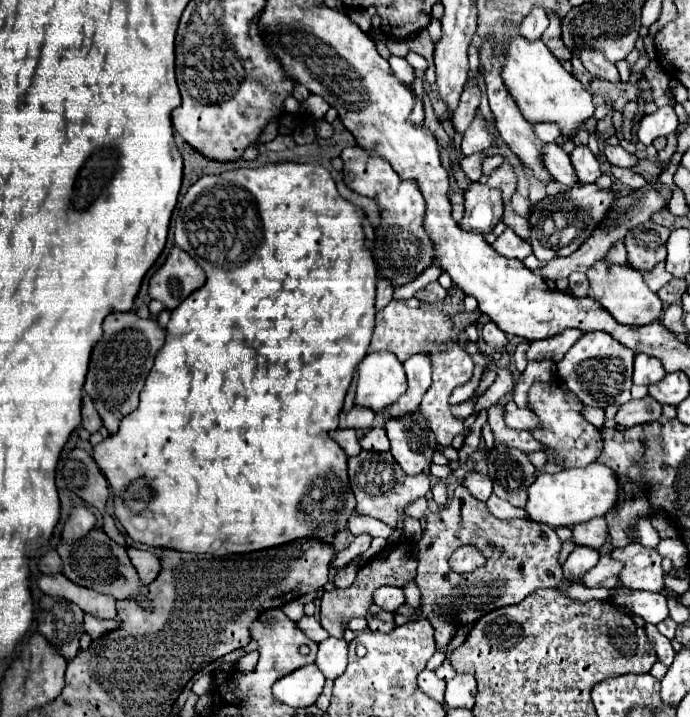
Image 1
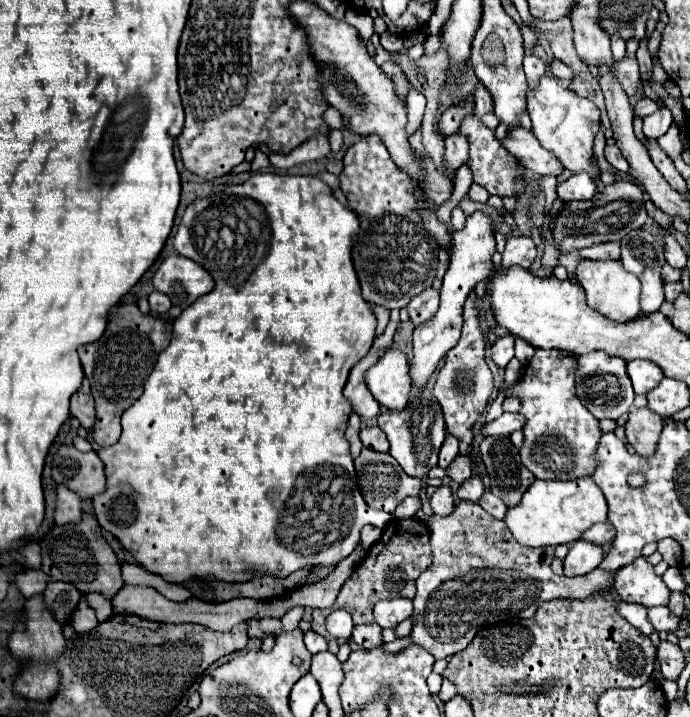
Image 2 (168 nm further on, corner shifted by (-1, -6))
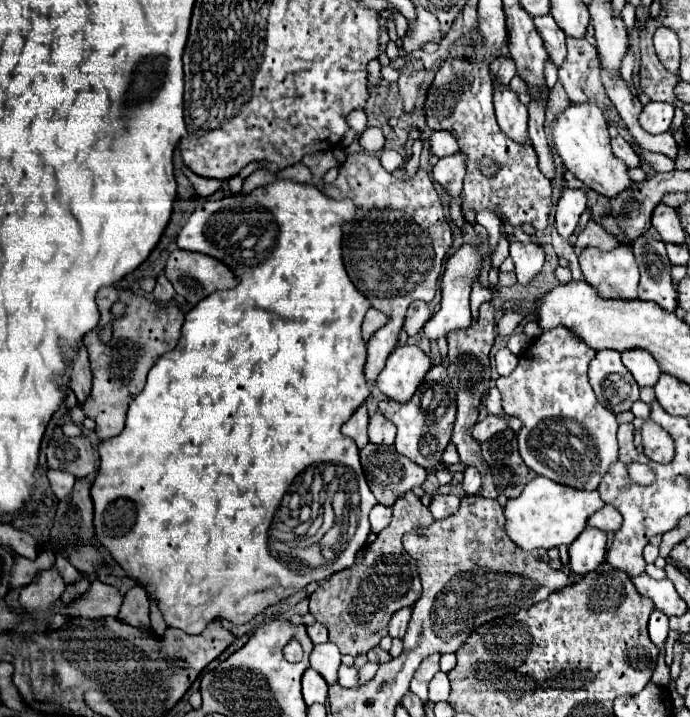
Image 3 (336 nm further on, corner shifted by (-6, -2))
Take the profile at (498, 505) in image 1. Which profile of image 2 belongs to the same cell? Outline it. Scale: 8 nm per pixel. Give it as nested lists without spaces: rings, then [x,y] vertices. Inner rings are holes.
[[[489,488],[485,490],[485,496],[481,496],[481,502],[479,502],[489,514],[493,514],[495,518],[505,518],[505,512],[507,512],[507,506],[501,498],[497,498]]]

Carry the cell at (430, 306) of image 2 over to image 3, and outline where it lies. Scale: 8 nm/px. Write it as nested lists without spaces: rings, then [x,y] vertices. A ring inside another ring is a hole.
[[[414,300],[408,308],[408,314],[406,314],[406,320],[404,320],[404,330],[408,332],[408,336],[414,336],[422,330],[422,326],[430,320],[432,316],[432,308],[428,302],[424,300]]]

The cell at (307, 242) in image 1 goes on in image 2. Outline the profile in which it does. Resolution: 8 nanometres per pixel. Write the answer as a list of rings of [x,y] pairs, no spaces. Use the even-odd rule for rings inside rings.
[[[253,174],[245,184],[233,184],[229,186],[219,198],[201,198],[201,200],[195,200],[191,206],[187,206],[183,218],[181,218],[181,224],[179,224],[179,230],[173,238],[173,246],[175,250],[185,256],[185,258],[191,258],[195,260],[197,264],[201,264],[207,272],[211,272],[211,276],[215,278],[215,288],[197,298],[189,308],[185,308],[181,312],[181,316],[175,320],[173,324],[173,338],[171,338],[171,344],[161,352],[153,372],[149,374],[145,386],[143,386],[143,394],[141,398],[131,406],[127,408],[127,412],[123,414],[123,434],[119,438],[117,444],[109,446],[109,448],[99,448],[97,454],[99,458],[103,460],[105,464],[105,474],[107,474],[107,488],[101,496],[93,496],[93,508],[95,508],[95,516],[101,524],[103,530],[107,530],[109,534],[113,534],[121,546],[133,554],[133,560],[137,564],[141,564],[147,572],[151,574],[157,574],[157,576],[163,576],[165,582],[171,582],[171,584],[181,584],[181,582],[187,582],[187,580],[221,580],[221,582],[231,582],[231,574],[241,574],[241,572],[257,572],[257,574],[269,574],[269,576],[289,576],[293,574],[295,570],[301,570],[305,566],[337,566],[343,558],[347,558],[355,546],[359,544],[359,534],[361,534],[361,528],[365,524],[373,524],[373,526],[381,526],[385,528],[389,524],[389,518],[391,514],[385,514],[381,510],[373,510],[365,504],[361,492],[359,492],[359,486],[357,486],[357,476],[355,476],[355,468],[353,468],[353,458],[349,454],[349,442],[345,440],[345,426],[347,426],[347,420],[349,420],[349,414],[351,414],[351,404],[345,400],[343,396],[343,388],[345,388],[345,382],[347,382],[347,376],[349,376],[349,370],[369,352],[373,340],[375,340],[375,316],[369,308],[369,304],[363,300],[361,296],[361,288],[357,284],[357,274],[355,274],[355,268],[353,268],[353,262],[351,262],[351,236],[359,230],[359,220],[357,220],[357,214],[349,208],[345,208],[331,192],[331,188],[321,182],[319,178],[315,176],[281,176],[281,174]],[[331,532],[337,532],[337,534],[343,534],[343,538],[337,538],[335,542],[331,542],[329,546],[315,546],[317,540],[321,540],[323,536],[331,534]]]

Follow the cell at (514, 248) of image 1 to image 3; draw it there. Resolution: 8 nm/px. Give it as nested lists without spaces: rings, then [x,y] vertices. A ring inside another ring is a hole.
[[[510,242],[510,258],[516,264],[516,278],[520,284],[528,284],[544,264],[544,250],[534,242]]]

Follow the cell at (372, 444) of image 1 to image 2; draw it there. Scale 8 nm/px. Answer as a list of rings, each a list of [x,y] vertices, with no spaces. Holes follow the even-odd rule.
[[[367,426],[361,430],[361,442],[365,448],[377,450],[377,452],[387,452],[389,450],[389,442],[385,432],[379,426]]]

